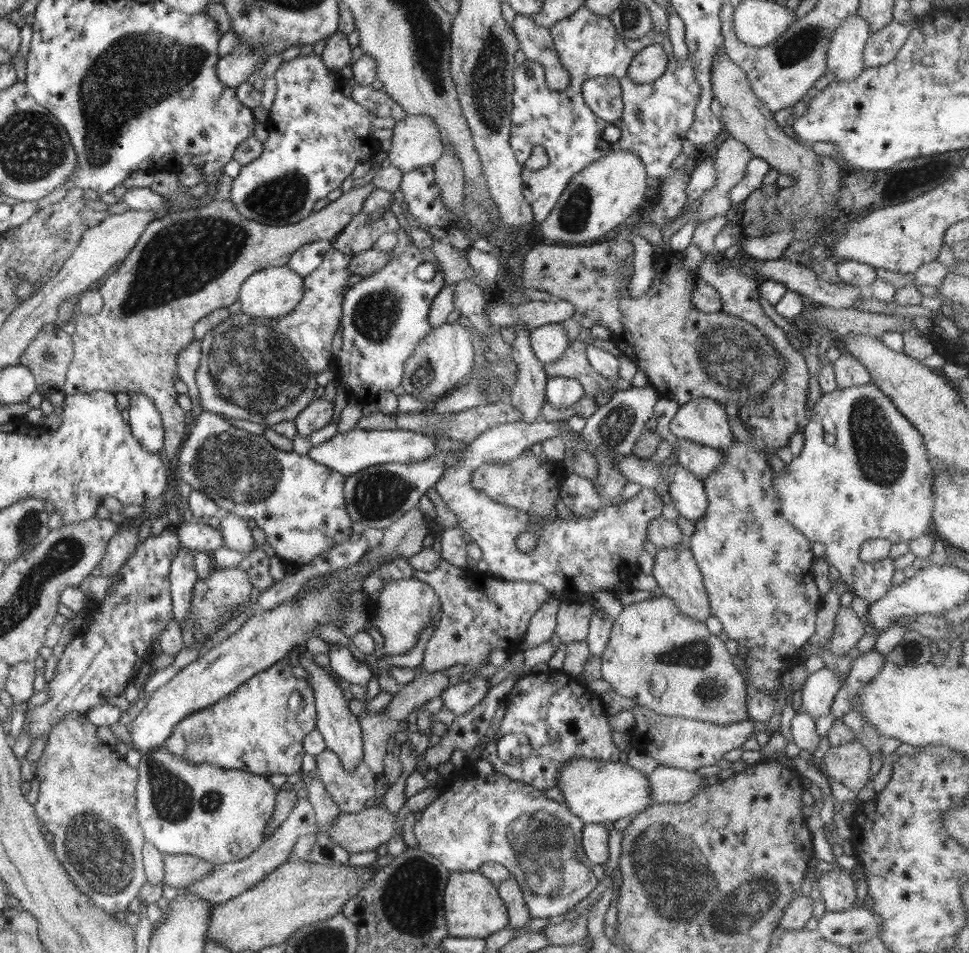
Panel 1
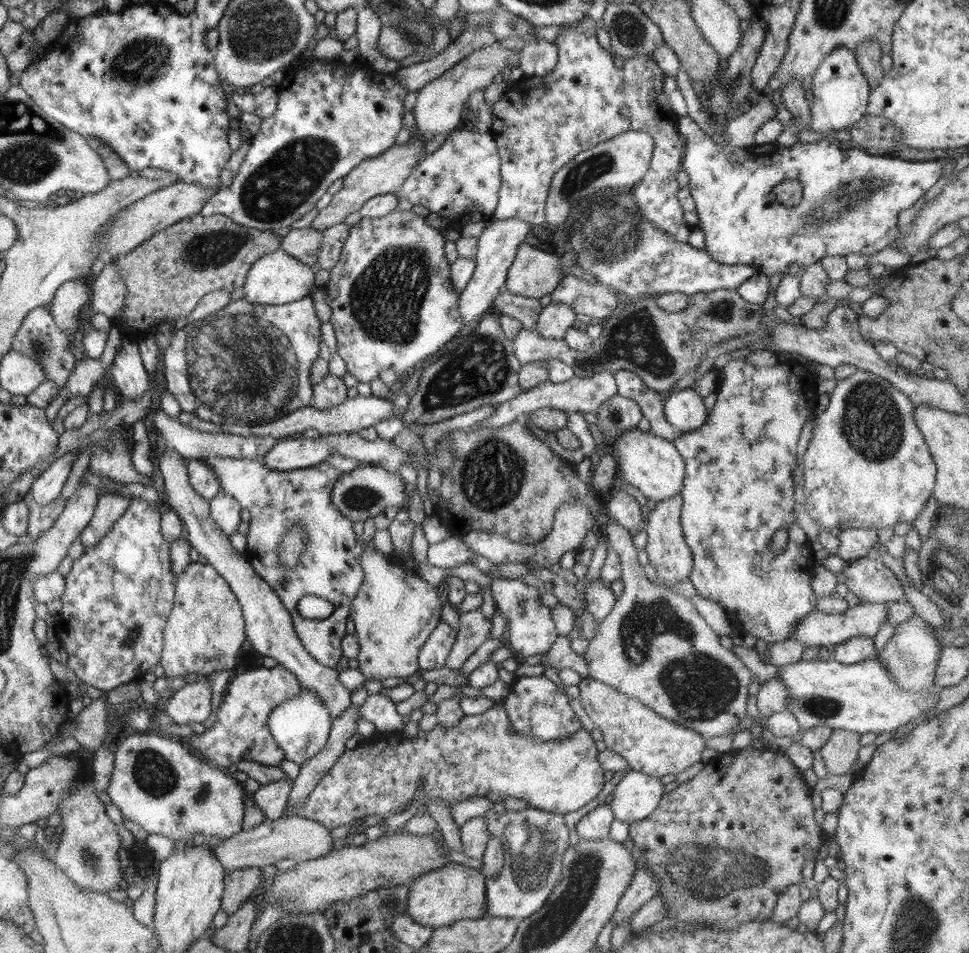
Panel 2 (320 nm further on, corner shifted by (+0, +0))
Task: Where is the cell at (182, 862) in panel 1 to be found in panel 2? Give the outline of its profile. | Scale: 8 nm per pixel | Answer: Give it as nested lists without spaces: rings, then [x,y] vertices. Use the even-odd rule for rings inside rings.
[[[290,816],[280,819],[266,820],[254,828],[237,832],[230,838],[221,840],[212,847],[214,856],[225,868],[226,872],[243,870],[248,867],[262,869],[266,864],[276,864],[283,858],[292,858],[297,863],[323,857],[332,848],[330,831],[315,820],[308,820],[301,816]]]

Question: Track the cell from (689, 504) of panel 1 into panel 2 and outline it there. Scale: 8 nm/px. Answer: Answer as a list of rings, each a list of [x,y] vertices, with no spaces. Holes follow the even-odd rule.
[[[641,426],[625,430],[613,442],[605,443],[605,446],[617,458],[617,482],[623,480],[638,488],[647,499],[656,502],[680,496],[684,486],[685,464],[673,442],[654,436],[645,426]]]

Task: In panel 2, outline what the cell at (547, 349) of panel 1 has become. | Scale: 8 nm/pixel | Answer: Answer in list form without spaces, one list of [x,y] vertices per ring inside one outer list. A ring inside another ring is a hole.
[[[551,301],[546,307],[541,307],[536,331],[544,338],[562,340],[564,333],[578,322],[576,315],[567,304]]]

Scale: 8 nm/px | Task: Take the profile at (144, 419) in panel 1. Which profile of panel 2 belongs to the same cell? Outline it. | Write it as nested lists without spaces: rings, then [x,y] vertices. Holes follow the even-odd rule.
[[[124,337],[121,349],[110,367],[116,392],[121,399],[142,396],[151,384],[151,377],[142,362],[143,353],[132,337]]]

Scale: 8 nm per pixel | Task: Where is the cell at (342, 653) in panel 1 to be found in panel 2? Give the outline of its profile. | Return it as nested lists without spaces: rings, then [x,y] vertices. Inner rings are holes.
[[[336,453],[314,466],[282,471],[270,470],[263,463],[262,458],[250,460],[248,458],[218,458],[213,456],[212,458],[198,459],[209,464],[209,467],[216,473],[218,484],[220,484],[223,492],[232,496],[232,499],[236,500],[238,505],[251,516],[251,529],[248,530],[248,536],[246,536],[248,543],[242,556],[252,565],[256,575],[263,578],[280,597],[284,608],[291,614],[292,623],[300,643],[305,646],[310,656],[313,656],[320,664],[330,669],[336,669],[344,657],[341,644],[344,636],[347,636],[346,624],[351,604],[359,591],[364,574],[360,565],[363,552],[360,539],[354,533],[352,520],[340,514],[336,504],[332,503],[332,488],[336,486],[336,480],[340,475],[358,468],[361,462]],[[292,528],[300,528],[300,532],[306,534],[308,543],[306,543],[306,549],[302,551],[302,555],[298,559],[298,565],[294,569],[286,569],[280,563],[278,548],[280,548],[280,540],[284,540],[284,536]],[[306,595],[325,598],[333,606],[332,614],[325,619],[309,619],[300,616],[297,604],[300,598]]]

